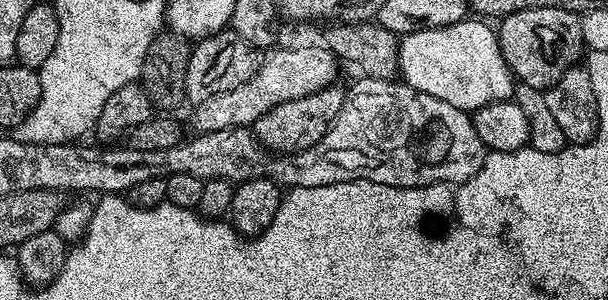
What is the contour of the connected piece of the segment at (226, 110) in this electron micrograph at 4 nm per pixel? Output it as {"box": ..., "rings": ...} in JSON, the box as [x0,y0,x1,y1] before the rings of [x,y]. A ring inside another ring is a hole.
{"box":[191,44,340,134],"rings":[[[322,44],[303,45],[300,49],[279,49],[268,52],[256,68],[255,74],[241,87],[213,95],[198,102],[191,113],[191,125],[196,134],[212,133],[218,129],[241,129],[254,126],[265,111],[273,111],[279,103],[289,103],[289,99],[301,99],[310,93],[326,89],[336,84],[340,62]],[[276,52],[276,53],[275,53]]]}

